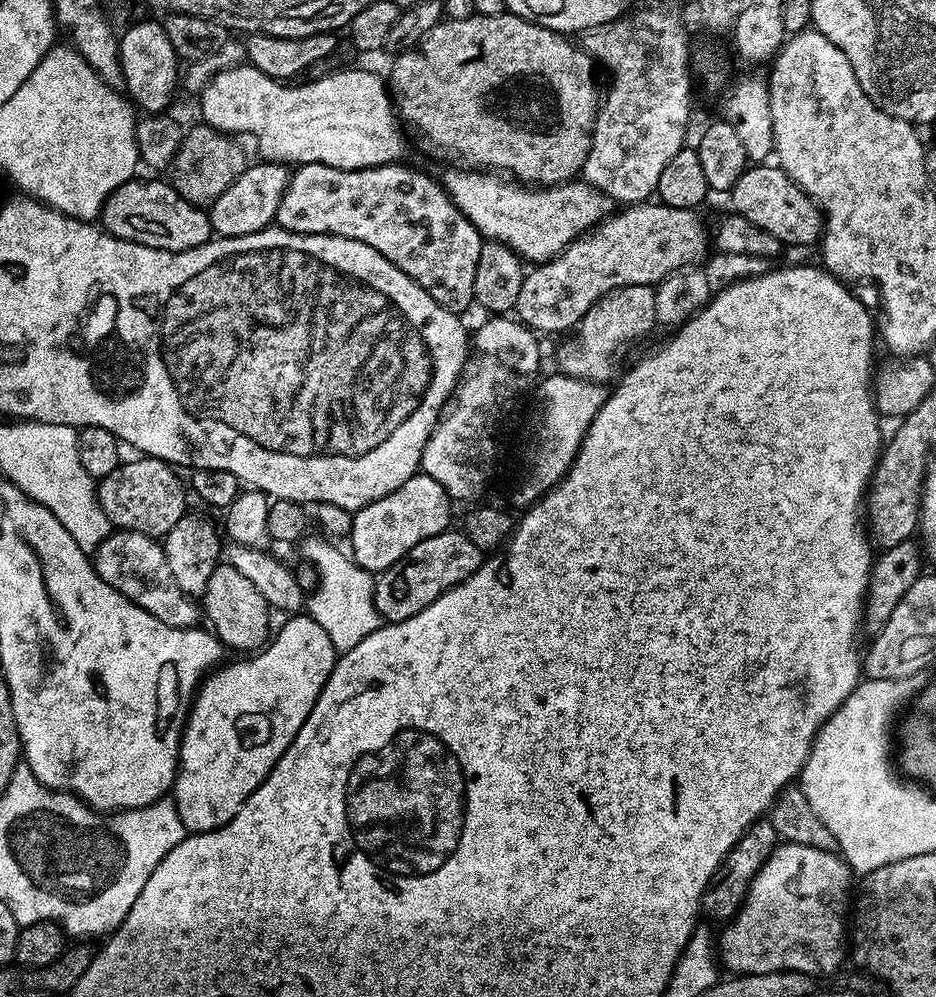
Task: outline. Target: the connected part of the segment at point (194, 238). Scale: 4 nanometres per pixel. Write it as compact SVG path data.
M133 178L123 183L107 199L100 215L104 231L118 240L132 241L151 249L166 249L168 252L194 249L213 237L212 223L203 207L186 202L165 179L140 179Z

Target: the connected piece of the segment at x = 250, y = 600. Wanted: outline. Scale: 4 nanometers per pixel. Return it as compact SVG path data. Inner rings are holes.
M217 563L214 574L210 574L210 582L206 582L202 597L202 612L206 620L212 623L211 631L221 645L229 644L232 648L256 650L269 639L270 605L266 598L262 598L262 594L258 594L254 582L250 582L250 578L245 578L243 574L238 574L238 570L230 563Z

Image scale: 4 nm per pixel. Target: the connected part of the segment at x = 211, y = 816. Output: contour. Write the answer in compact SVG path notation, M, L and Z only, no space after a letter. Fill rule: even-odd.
M296 614L285 620L288 621L281 626L280 633L276 636L276 641L274 641L274 636L274 639L267 647L253 655L257 655L253 660L244 660L241 664L232 664L229 668L222 669L221 672L213 671L201 683L190 705L190 711L186 717L180 741L180 767L176 769L176 783L174 785L174 803L178 814L182 818L182 826L189 833L212 832L215 828L220 828L223 824L229 824L232 821L234 814L238 814L238 810L246 802L246 798L250 798L252 791L268 777L268 773L271 772L273 766L280 761L285 750L292 745L292 739L296 737L298 730L306 722L308 715L312 713L312 707L316 705L316 699L319 698L320 691L324 688L325 682L327 682L328 677L332 674L332 667L334 667L338 659L338 650L332 645L332 639L328 631L308 614Z

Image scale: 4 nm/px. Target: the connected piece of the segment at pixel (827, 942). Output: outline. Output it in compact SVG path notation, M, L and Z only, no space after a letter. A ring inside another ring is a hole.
M787 842L773 847L767 862L760 865L758 874L748 887L748 894L744 897L744 904L740 908L740 911L736 913L731 923L725 927L729 928L724 933L719 933L718 956L722 961L723 967L725 964L730 970L729 973L747 974L750 976L762 974L763 972L807 972L809 974L817 974L816 972L834 971L843 962L844 956L846 960L846 912L844 916L844 903L847 900L849 903L850 900L848 887L852 884L852 876L854 877L853 869L836 852L827 852L826 850L818 850L814 846L804 846L802 844L791 844Z

